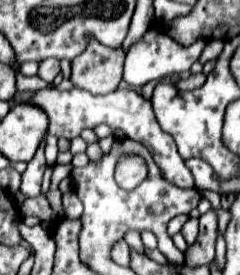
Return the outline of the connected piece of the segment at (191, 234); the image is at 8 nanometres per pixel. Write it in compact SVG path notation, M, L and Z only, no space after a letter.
M189 218L189 222L183 226L181 234L185 236L187 244L189 244L189 246L193 246L193 244L197 242L197 234L199 234L199 222L197 222L195 218Z

